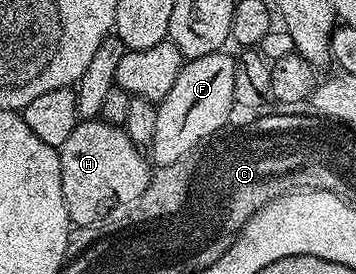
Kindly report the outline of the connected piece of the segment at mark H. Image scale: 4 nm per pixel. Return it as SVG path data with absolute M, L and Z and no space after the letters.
M100 120L78 121L75 132L67 136L59 153L63 200L67 204L69 221L74 227L87 228L90 218L110 206L110 201L126 202L147 194L151 181L150 159L141 155L144 153L120 126Z

